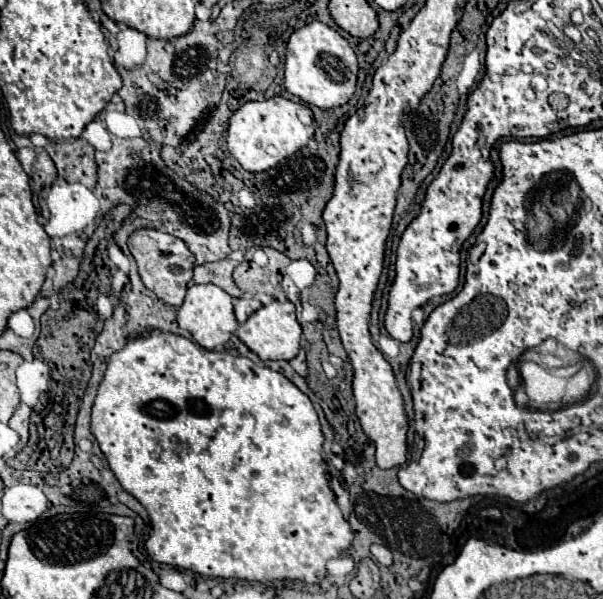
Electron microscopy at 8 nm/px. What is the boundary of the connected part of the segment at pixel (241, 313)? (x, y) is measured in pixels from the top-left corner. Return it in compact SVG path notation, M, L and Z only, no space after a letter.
M243 296L243 298L237 298L235 300L235 316L239 320L239 324L243 324L255 310L259 310L263 304L255 298L249 298L249 296Z

